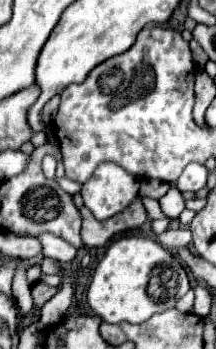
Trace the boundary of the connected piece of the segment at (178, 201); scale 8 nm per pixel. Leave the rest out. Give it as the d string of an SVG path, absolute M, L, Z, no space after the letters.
M170 187L168 193L164 197L160 197L160 207L164 211L164 215L168 217L178 217L184 209L184 197L176 187Z

